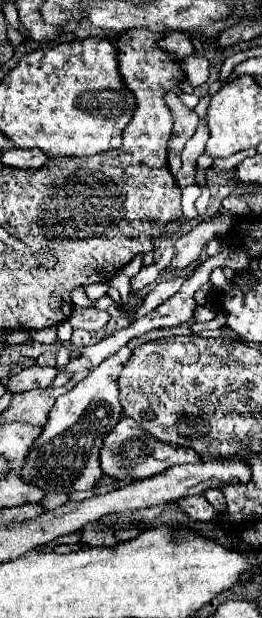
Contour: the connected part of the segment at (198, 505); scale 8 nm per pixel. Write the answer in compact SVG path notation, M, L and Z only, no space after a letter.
M196 495L196 497L184 497L182 501L178 501L178 507L192 519L192 521L210 521L214 519L214 509L212 505L204 499L204 495Z

